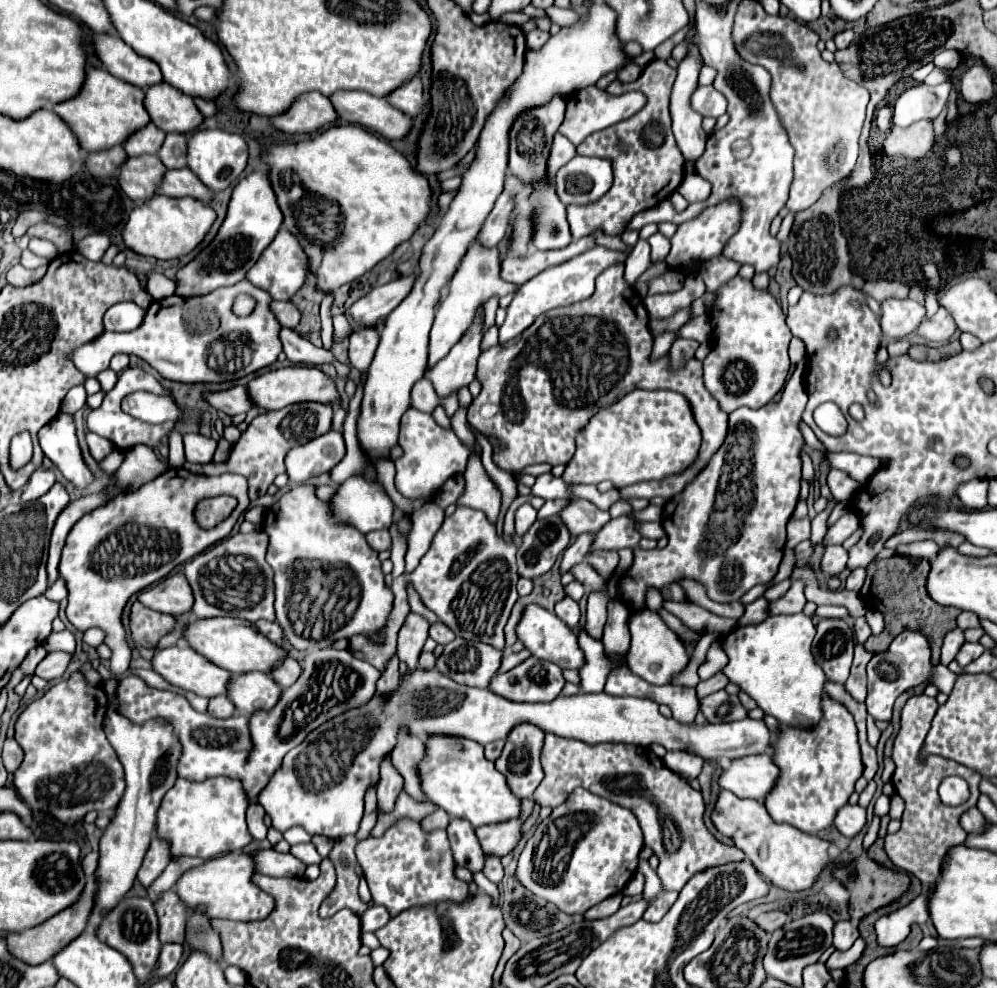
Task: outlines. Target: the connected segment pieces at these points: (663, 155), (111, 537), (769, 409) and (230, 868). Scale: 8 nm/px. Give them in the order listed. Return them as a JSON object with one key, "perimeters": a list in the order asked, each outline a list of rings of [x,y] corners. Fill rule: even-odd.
{"perimeters":[[[[654,59],[644,67],[644,73],[634,83],[614,81],[606,88],[610,94],[623,94],[630,91],[640,91],[646,95],[646,105],[634,113],[634,117],[620,121],[608,129],[592,133],[578,145],[580,155],[608,159],[614,171],[612,189],[598,201],[584,207],[574,207],[568,211],[568,219],[576,221],[592,221],[594,227],[602,227],[604,231],[620,233],[624,223],[630,221],[636,213],[658,205],[668,199],[684,177],[684,157],[676,147],[672,129],[670,129],[670,89],[676,79],[676,69],[668,67],[666,61]]],[[[170,467],[138,491],[116,497],[104,507],[86,513],[72,527],[58,567],[68,589],[66,617],[78,631],[92,627],[104,631],[104,643],[112,651],[110,679],[120,679],[130,663],[130,647],[120,621],[130,595],[164,579],[180,563],[186,563],[206,547],[228,537],[248,503],[248,481],[242,475],[224,473],[206,477],[190,473],[184,467]],[[216,495],[232,495],[238,499],[238,505],[224,523],[202,529],[194,520],[195,506],[200,500]]],[[[804,356],[786,381],[780,401],[770,401],[760,409],[740,407],[729,414],[727,438],[718,453],[714,453],[714,459],[682,493],[670,499],[676,503],[664,509],[662,527],[668,537],[667,546],[648,553],[640,547],[634,549],[634,565],[620,579],[622,597],[630,603],[632,611],[644,609],[648,587],[660,589],[682,577],[702,583],[708,597],[718,603],[738,601],[754,585],[772,583],[782,561],[786,523],[800,495],[800,455],[804,449],[800,421],[808,401],[804,387],[806,363]],[[726,457],[730,493],[726,493]],[[722,493],[726,495],[726,511],[722,511]],[[714,501],[718,501],[718,521],[712,521],[716,517]]],[[[234,851],[224,857],[208,859],[200,867],[188,869],[176,881],[176,893],[180,901],[188,907],[188,911],[202,907],[202,913],[206,913],[206,917],[224,917],[234,921],[264,919],[274,909],[274,899],[250,881],[252,875],[254,867],[250,855],[246,851]]]]}

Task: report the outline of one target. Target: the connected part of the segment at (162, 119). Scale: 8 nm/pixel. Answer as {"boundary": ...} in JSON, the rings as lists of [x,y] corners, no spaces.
{"boundary":[[[162,81],[162,85],[150,85],[144,97],[150,121],[166,133],[192,133],[204,119],[192,97],[178,93],[178,89],[166,85],[166,81]]]}

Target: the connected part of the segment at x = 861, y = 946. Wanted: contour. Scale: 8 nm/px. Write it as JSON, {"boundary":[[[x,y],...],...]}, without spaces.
{"boundary":[[[858,937],[848,951],[835,950],[827,960],[826,965],[831,969],[846,969],[848,965],[854,965],[862,957],[864,949],[866,949],[866,941],[862,937]]]}

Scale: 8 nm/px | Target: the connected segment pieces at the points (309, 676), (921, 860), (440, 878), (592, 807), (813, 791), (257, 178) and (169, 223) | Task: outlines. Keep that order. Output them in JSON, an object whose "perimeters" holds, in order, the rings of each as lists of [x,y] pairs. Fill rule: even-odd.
{"perimeters":[[[[306,649],[300,665],[302,677],[298,677],[290,689],[282,689],[278,705],[268,711],[252,713],[250,717],[250,739],[254,741],[254,749],[246,763],[246,777],[242,779],[242,789],[246,789],[250,801],[256,801],[258,793],[266,787],[290,749],[298,747],[314,727],[324,725],[334,719],[334,715],[346,713],[346,709],[356,709],[370,701],[376,681],[380,679],[380,671],[370,663],[338,649]]],[[[914,695],[906,701],[902,709],[902,721],[900,721],[900,731],[894,739],[892,747],[892,759],[896,763],[896,771],[892,775],[892,783],[896,793],[904,801],[904,813],[900,819],[900,829],[894,835],[886,835],[884,839],[884,849],[890,861],[906,871],[916,875],[922,881],[922,891],[932,883],[932,879],[938,877],[938,867],[940,867],[940,855],[948,851],[952,845],[960,845],[966,839],[966,831],[960,827],[960,815],[974,807],[978,801],[978,783],[980,783],[980,773],[974,769],[968,769],[952,759],[944,759],[940,755],[930,755],[926,761],[918,761],[918,751],[924,743],[926,733],[930,731],[932,717],[936,715],[938,703],[934,697],[926,695]],[[948,775],[960,775],[968,781],[970,785],[970,799],[958,807],[948,807],[940,801],[938,797],[938,785],[944,777]]],[[[398,819],[382,837],[374,837],[366,855],[364,841],[360,841],[356,845],[356,859],[364,869],[374,903],[384,905],[390,917],[418,905],[436,905],[442,901],[462,903],[468,897],[468,883],[454,875],[454,857],[450,853],[446,831],[442,829],[424,831],[418,821]]],[[[574,789],[574,793],[558,807],[552,809],[550,817],[540,821],[534,835],[526,841],[518,867],[516,867],[516,881],[524,885],[536,897],[542,897],[554,903],[564,913],[586,913],[590,907],[598,905],[600,901],[620,893],[624,885],[632,879],[638,867],[638,853],[642,849],[642,829],[634,813],[630,809],[620,807],[604,797],[598,797],[586,789]]],[[[826,693],[826,697],[822,697],[822,721],[818,721],[814,729],[780,725],[780,733],[776,739],[772,739],[770,749],[772,761],[782,773],[778,785],[774,785],[770,795],[764,799],[770,817],[776,823],[790,823],[796,829],[812,835],[828,829],[836,811],[848,803],[854,783],[864,771],[856,725],[848,709],[830,699]]],[[[266,171],[250,173],[234,187],[226,217],[212,243],[206,245],[196,255],[196,259],[192,259],[176,273],[176,295],[180,297],[206,295],[218,287],[226,287],[242,281],[248,269],[258,261],[260,253],[276,237],[280,225],[282,225],[282,213],[276,203],[276,195],[272,193]]],[[[154,195],[130,211],[130,217],[120,233],[124,245],[138,255],[154,259],[178,259],[190,253],[204,239],[214,219],[216,213],[212,211],[212,207],[198,199]]]]}

